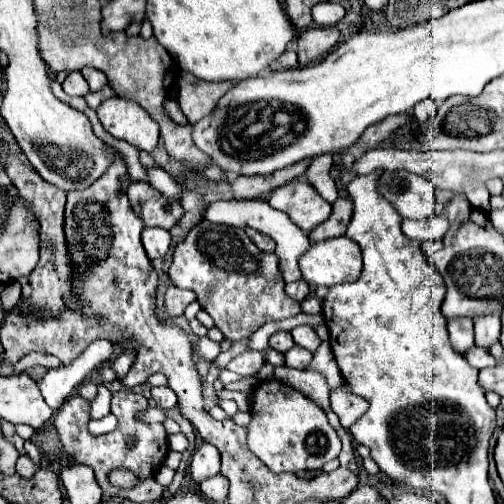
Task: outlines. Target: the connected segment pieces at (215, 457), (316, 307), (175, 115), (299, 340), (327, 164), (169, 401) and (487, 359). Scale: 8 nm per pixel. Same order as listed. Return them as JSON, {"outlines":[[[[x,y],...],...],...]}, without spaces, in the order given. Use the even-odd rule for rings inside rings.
{"outlines":[[[[202,444],[192,456],[190,474],[196,484],[204,482],[204,478],[220,474],[220,454],[212,444]]],[[[314,294],[308,296],[304,302],[302,302],[302,312],[304,314],[322,314],[322,300],[318,300]]],[[[166,98],[166,100],[164,100],[164,110],[166,110],[166,114],[168,114],[176,124],[186,124],[186,118],[184,118],[184,114],[180,112],[180,106],[178,106],[178,102],[176,102],[174,98]]],[[[296,326],[292,330],[292,338],[296,344],[300,344],[302,348],[310,350],[310,352],[316,352],[316,348],[320,346],[320,338],[316,336],[316,332],[312,330],[312,326]]],[[[324,154],[312,160],[310,170],[306,172],[306,180],[316,188],[316,192],[326,200],[326,202],[334,202],[338,198],[338,190],[336,184],[330,176],[330,168],[332,168],[332,156]]],[[[154,386],[152,388],[152,398],[156,400],[156,404],[162,408],[162,410],[170,410],[178,404],[178,398],[176,394],[168,388],[168,386]]],[[[474,346],[474,348],[466,354],[466,360],[468,360],[470,366],[474,366],[474,368],[478,368],[478,370],[482,370],[482,368],[490,368],[490,366],[496,366],[496,358],[494,358],[488,350],[478,348],[478,346]]]]}

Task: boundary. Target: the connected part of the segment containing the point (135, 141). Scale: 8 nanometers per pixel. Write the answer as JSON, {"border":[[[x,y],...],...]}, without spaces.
{"border":[[[110,98],[102,102],[96,112],[104,130],[114,138],[126,140],[128,144],[146,152],[156,148],[160,138],[158,124],[136,102],[126,98]]]}

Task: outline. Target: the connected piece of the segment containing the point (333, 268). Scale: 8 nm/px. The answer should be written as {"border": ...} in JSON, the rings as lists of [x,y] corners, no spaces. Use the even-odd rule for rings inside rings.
{"border":[[[346,236],[322,240],[300,258],[300,270],[308,284],[334,286],[352,282],[362,272],[362,252],[356,242]]]}

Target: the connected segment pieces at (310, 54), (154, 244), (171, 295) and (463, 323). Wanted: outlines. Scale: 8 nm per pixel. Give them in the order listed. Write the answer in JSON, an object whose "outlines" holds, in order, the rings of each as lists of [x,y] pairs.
{"outlines":[[[[338,28],[304,30],[296,40],[300,66],[308,66],[308,64],[322,60],[338,42],[340,42],[340,30]]],[[[144,228],[142,244],[144,244],[144,250],[150,260],[162,258],[170,248],[170,232],[164,228]]],[[[170,284],[168,292],[166,292],[166,312],[170,316],[180,316],[184,314],[186,306],[192,304],[196,300],[196,294],[192,290],[182,290]]],[[[452,318],[448,320],[448,332],[452,348],[458,354],[466,354],[474,346],[474,326],[470,318]]]]}

